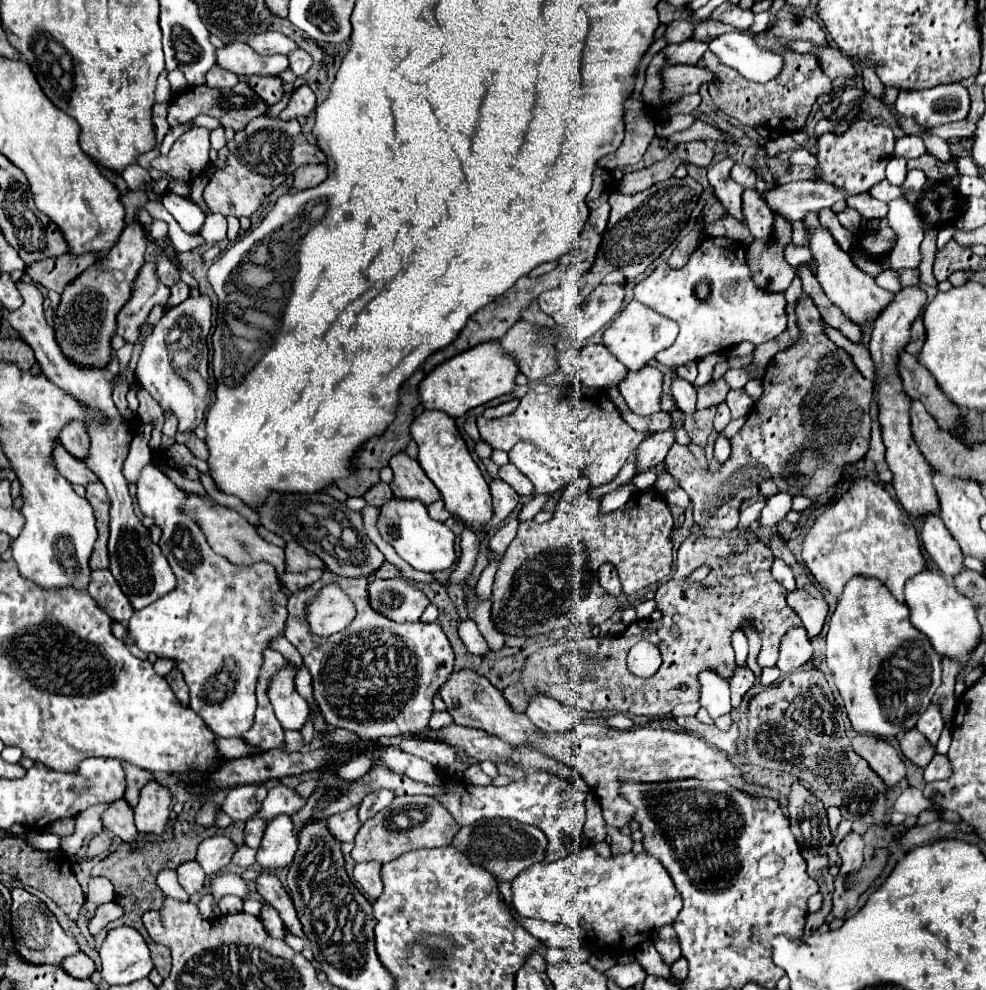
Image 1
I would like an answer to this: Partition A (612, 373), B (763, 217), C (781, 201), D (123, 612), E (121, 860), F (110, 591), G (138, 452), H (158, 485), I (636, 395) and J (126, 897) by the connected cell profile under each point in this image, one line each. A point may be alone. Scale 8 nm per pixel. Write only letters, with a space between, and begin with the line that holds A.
A
B
C
D F
E J
G
H
I

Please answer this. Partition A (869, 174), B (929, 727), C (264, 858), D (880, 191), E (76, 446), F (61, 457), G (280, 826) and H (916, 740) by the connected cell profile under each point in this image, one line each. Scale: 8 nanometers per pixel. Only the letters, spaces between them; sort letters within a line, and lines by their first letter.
A
B
C G
D
E
F
H

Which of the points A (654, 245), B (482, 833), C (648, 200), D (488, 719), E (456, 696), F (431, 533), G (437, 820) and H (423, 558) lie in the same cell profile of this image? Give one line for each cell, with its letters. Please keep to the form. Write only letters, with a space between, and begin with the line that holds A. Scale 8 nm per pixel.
A C
B
D E
F H
G

